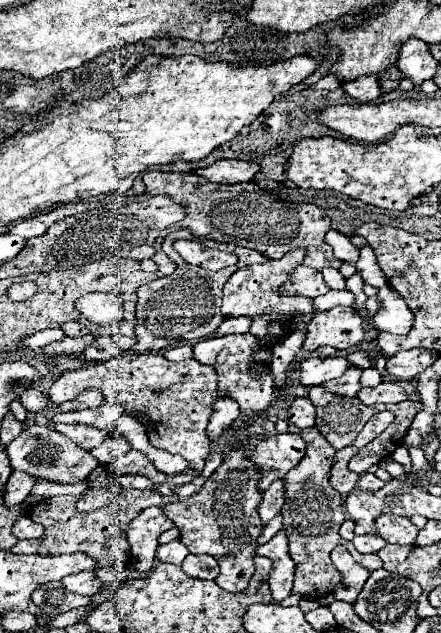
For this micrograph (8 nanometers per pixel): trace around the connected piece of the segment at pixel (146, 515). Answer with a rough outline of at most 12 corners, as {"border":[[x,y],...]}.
{"border":[[144,509],[128,529],[136,569],[154,567],[158,537],[174,523]]}

